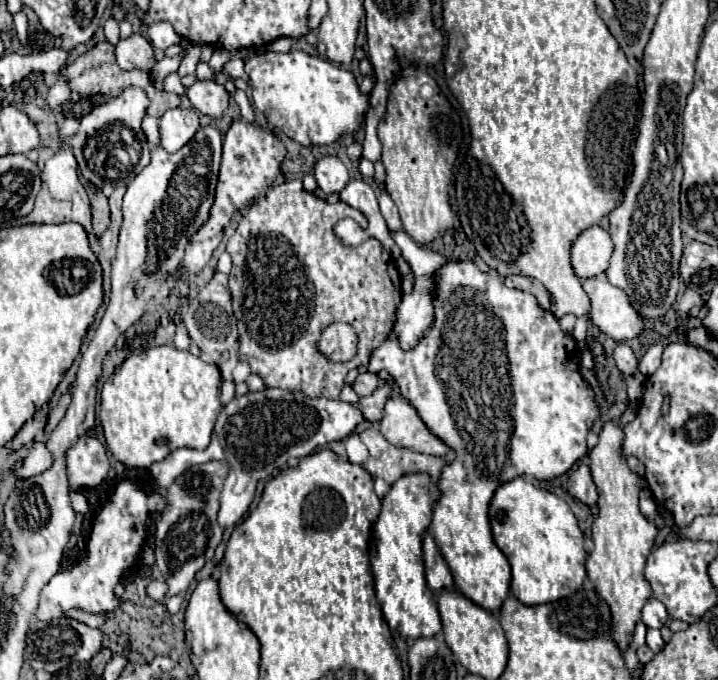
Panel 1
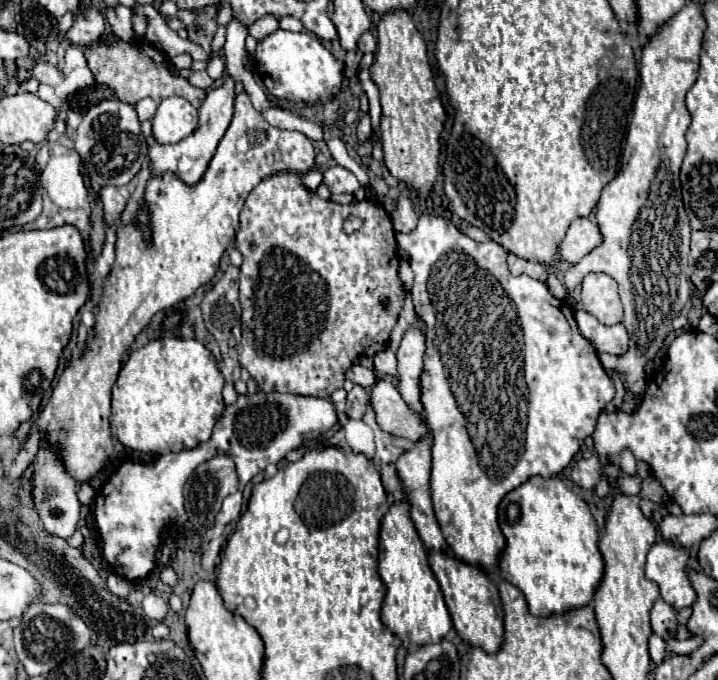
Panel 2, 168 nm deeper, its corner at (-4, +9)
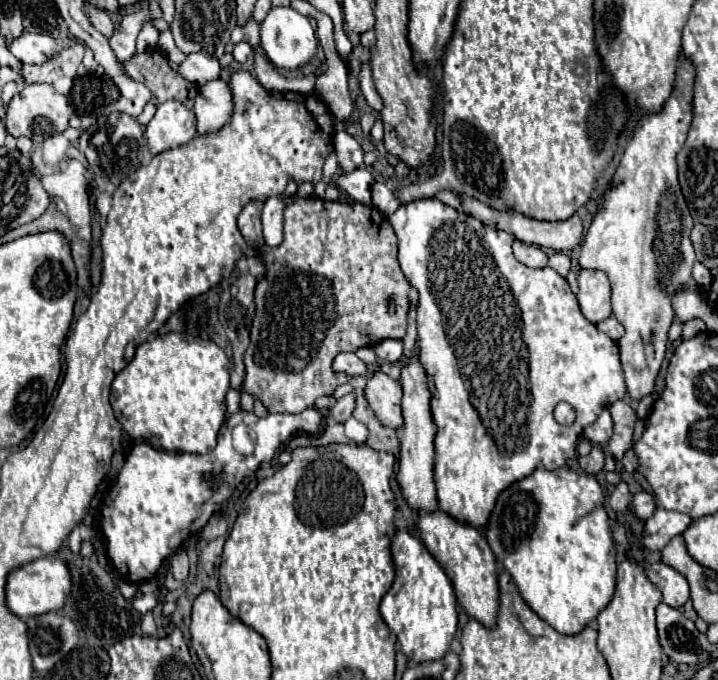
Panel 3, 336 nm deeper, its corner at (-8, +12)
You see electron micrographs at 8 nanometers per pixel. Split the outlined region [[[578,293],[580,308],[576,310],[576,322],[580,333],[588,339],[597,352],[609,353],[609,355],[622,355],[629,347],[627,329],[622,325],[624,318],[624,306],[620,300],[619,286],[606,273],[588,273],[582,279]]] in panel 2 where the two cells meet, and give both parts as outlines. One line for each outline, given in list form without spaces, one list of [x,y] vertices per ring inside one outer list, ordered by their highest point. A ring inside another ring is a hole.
[[[588,273],[582,279],[580,290],[580,307],[585,308],[587,313],[603,325],[622,324],[624,306],[620,300],[617,281],[606,273]]]
[[[583,307],[576,310],[576,322],[582,336],[592,343],[597,352],[617,356],[626,353],[629,342],[624,325],[603,325]]]

